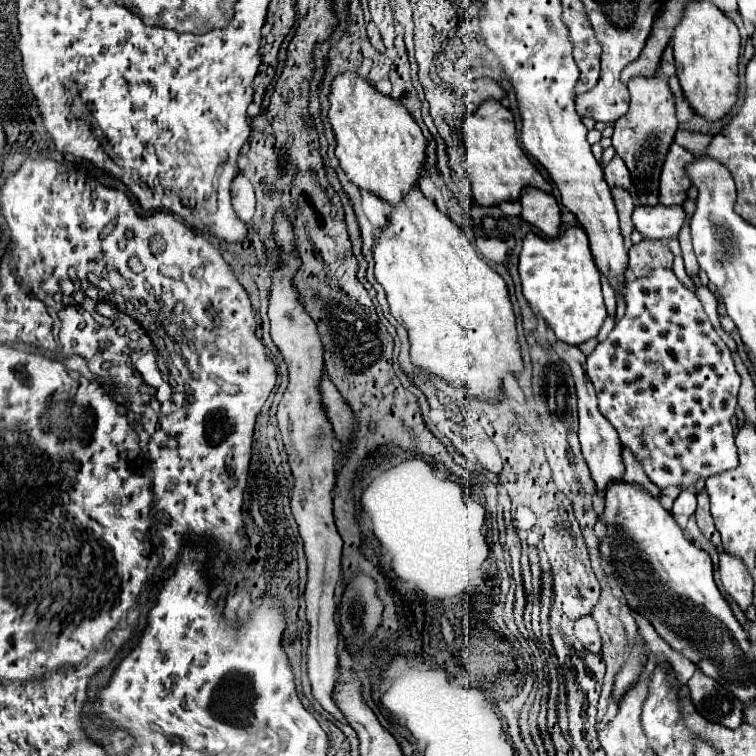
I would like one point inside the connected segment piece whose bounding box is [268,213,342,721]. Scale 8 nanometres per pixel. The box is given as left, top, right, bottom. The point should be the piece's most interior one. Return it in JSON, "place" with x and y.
{"place":[308,438]}

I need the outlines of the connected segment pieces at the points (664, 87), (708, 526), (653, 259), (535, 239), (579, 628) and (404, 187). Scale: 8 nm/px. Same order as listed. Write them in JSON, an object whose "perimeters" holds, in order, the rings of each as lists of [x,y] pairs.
{"perimeters":[[[[662,75],[632,77],[628,83],[628,91],[630,91],[630,111],[614,123],[612,145],[614,145],[616,153],[624,159],[626,167],[630,169],[640,203],[658,205],[660,169],[664,165],[664,157],[666,157],[666,153],[674,141],[674,133],[678,129],[674,95],[668,87],[668,81]]],[[[702,489],[702,491],[696,491],[696,497],[698,497],[698,509],[696,509],[698,527],[700,527],[700,531],[702,531],[714,545],[718,545],[718,543],[720,543],[720,535],[718,535],[718,531],[716,531],[716,527],[714,527],[712,515],[710,515],[708,493]]],[[[642,239],[638,245],[630,247],[630,269],[636,277],[646,277],[654,267],[672,269],[672,261],[674,255],[670,253],[666,239]]],[[[570,227],[562,237],[548,241],[536,233],[528,233],[522,241],[518,271],[524,297],[536,307],[536,313],[548,323],[560,341],[580,345],[598,335],[606,319],[606,307],[602,299],[600,273],[594,265],[588,237],[582,227]]],[[[584,615],[576,621],[574,625],[574,633],[576,637],[584,643],[584,647],[592,653],[600,653],[602,649],[602,639],[600,639],[600,633],[598,633],[598,627],[596,627],[596,621],[592,619],[592,615]]],[[[342,73],[332,83],[330,113],[336,135],[336,157],[346,177],[360,189],[370,191],[390,205],[400,205],[404,195],[418,187],[426,165],[426,137],[420,125],[392,97],[384,97],[376,87],[354,73]]]]}

